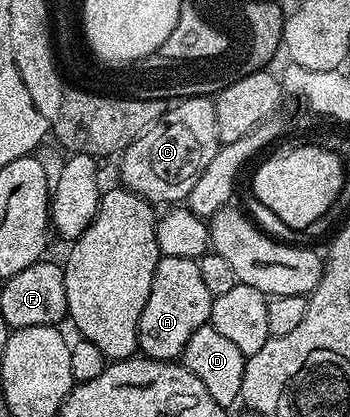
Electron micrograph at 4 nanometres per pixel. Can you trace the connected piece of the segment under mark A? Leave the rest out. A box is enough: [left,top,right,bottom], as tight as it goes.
[138,256,213,361]

